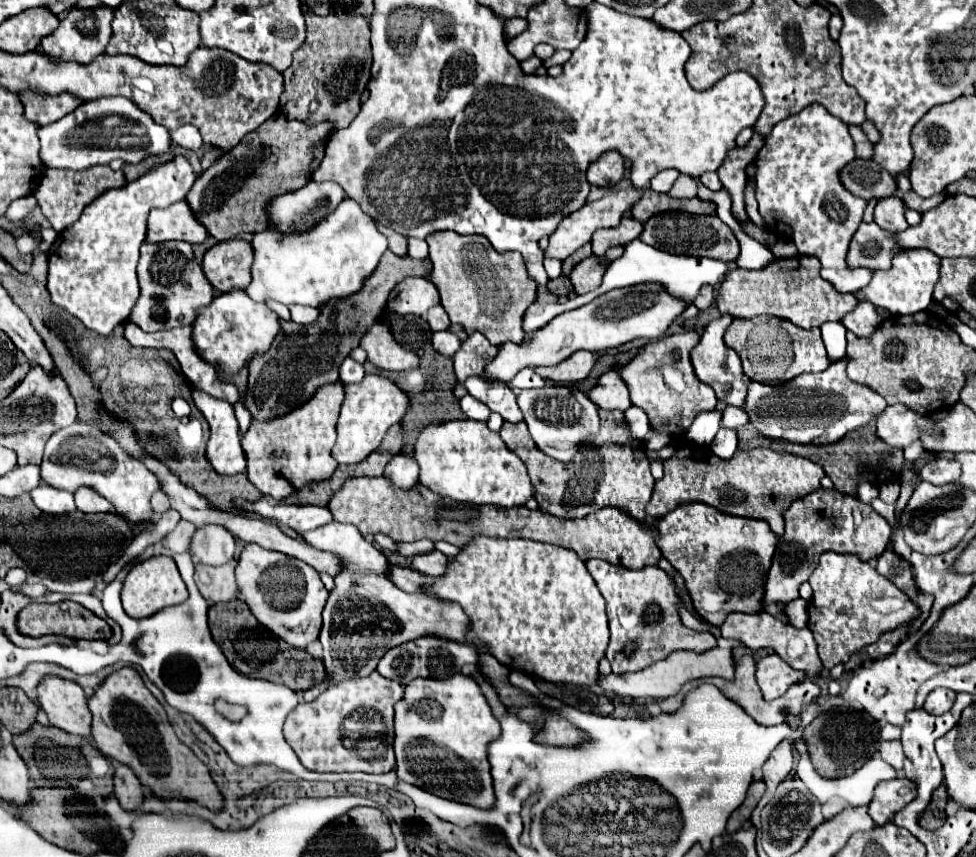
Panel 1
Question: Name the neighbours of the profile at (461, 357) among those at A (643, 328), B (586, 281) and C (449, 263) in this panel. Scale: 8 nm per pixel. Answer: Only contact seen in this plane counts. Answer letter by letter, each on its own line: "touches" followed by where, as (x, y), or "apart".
A: touches (491, 360)
B: apart
C: touches (485, 337)

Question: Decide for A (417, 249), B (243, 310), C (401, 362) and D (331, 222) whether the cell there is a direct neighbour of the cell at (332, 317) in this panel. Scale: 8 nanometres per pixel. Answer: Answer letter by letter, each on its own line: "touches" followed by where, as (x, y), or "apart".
A: touches (417, 259)
B: touches (279, 331)
C: touches (368, 329)
D: touches (361, 288)

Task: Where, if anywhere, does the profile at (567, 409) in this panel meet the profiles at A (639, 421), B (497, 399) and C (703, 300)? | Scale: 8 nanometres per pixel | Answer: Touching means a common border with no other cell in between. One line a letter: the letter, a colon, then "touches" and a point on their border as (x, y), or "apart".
A: apart
B: touches (518, 407)
C: apart

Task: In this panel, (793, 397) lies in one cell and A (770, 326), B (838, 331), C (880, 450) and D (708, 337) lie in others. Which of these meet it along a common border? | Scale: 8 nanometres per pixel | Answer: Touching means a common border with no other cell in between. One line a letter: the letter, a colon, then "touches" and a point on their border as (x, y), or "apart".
A: touches (788, 380)
B: touches (837, 360)
C: touches (806, 444)
D: touches (746, 394)

